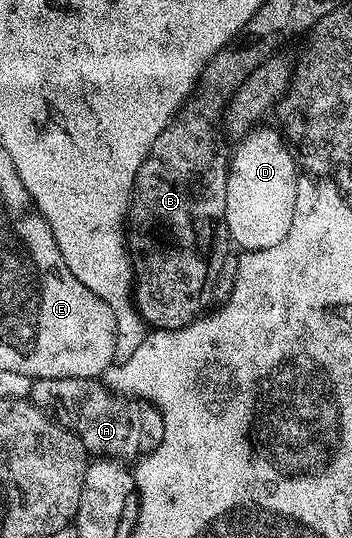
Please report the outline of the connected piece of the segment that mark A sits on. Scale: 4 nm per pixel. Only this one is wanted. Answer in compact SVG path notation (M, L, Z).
M69 377L56 379L45 386L47 395L54 397L53 416L81 439L82 445L91 458L123 459L122 457L134 456L137 458L139 456L138 429L134 426L129 411L122 406L123 398L111 392L98 379L89 382L90 393L86 393L82 385L85 385L83 378Z

